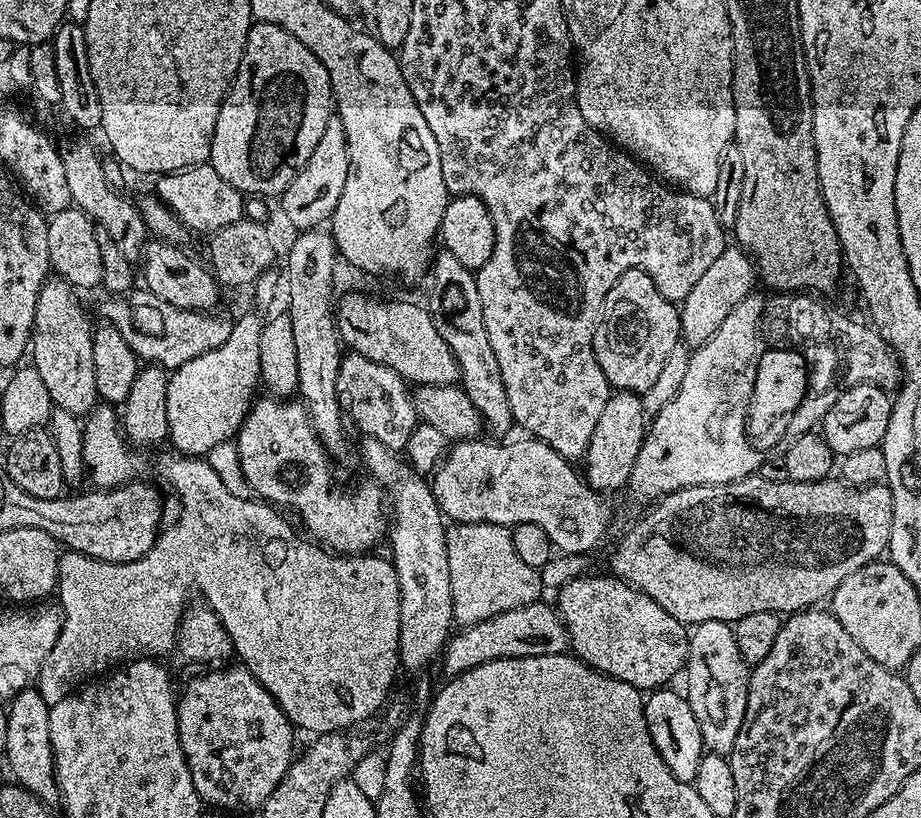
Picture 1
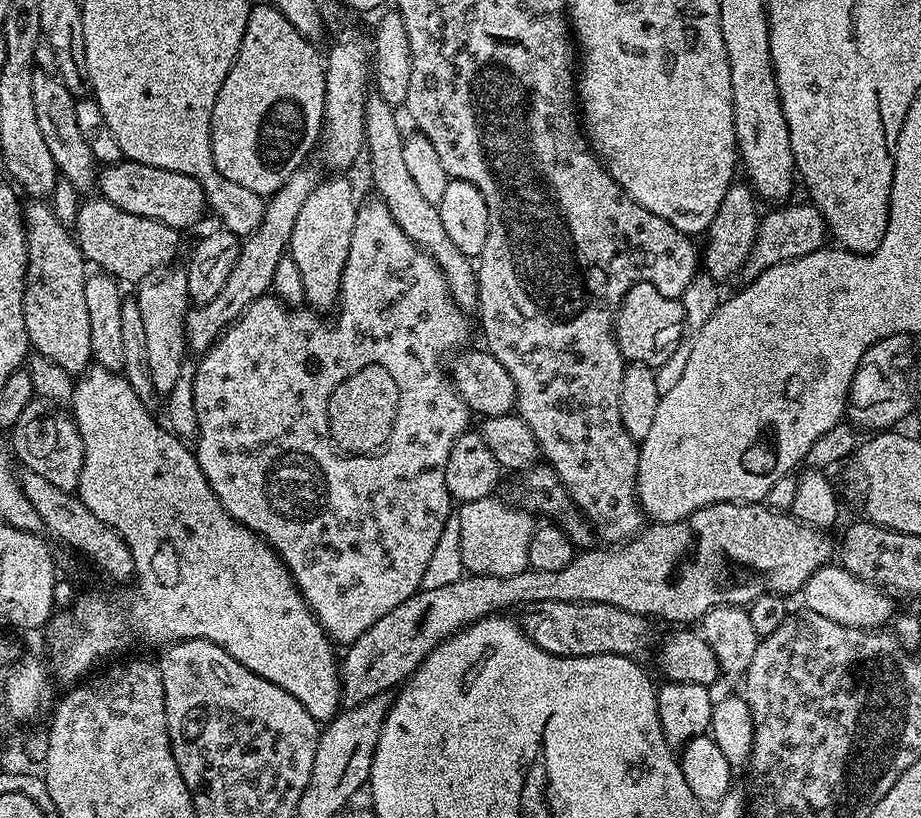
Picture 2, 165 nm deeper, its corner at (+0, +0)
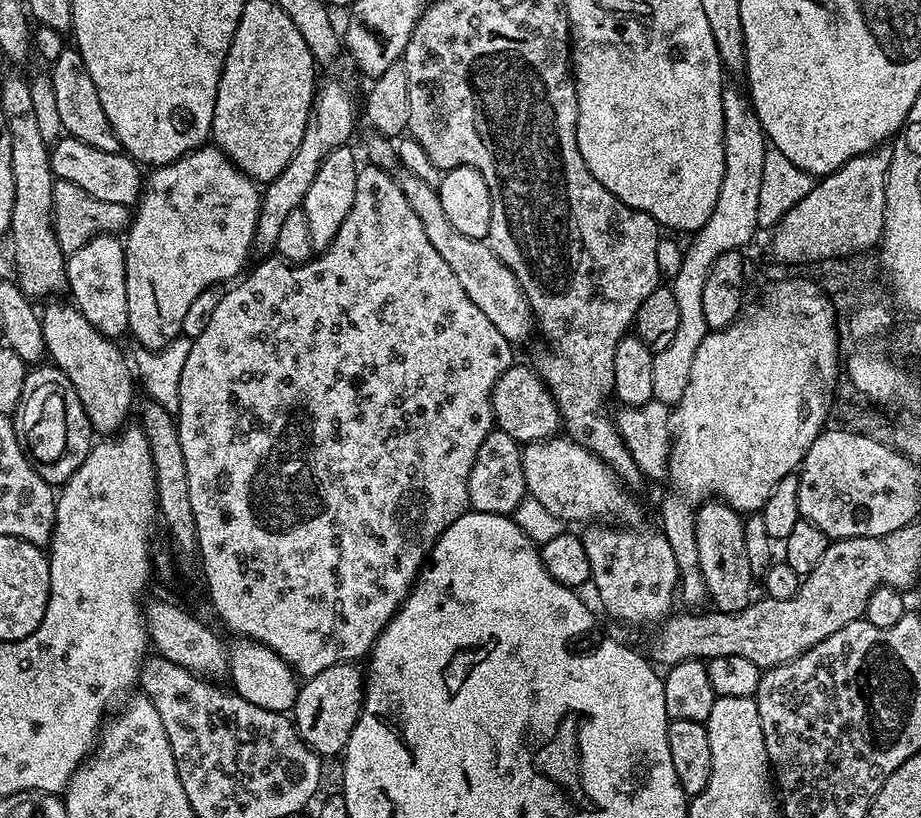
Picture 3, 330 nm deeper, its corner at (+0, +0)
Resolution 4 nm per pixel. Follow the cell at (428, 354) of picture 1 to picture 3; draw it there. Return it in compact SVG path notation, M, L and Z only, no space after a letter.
M513 362L496 380L492 391L492 419L499 431L510 434L521 445L551 440L561 431L560 411L535 367Z

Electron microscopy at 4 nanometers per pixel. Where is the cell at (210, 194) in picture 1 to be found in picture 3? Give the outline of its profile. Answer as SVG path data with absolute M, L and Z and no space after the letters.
M65 135L51 145L52 175L57 180L74 182L74 186L82 186L86 194L94 194L94 198L102 198L102 202L118 202L135 205L142 191L141 165L123 151L107 152L94 150L94 146L86 146L86 142L78 142Z

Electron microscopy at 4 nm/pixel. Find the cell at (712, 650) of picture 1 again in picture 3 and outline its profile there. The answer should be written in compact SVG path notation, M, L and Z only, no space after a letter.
M715 498L704 501L696 510L696 560L706 582L708 600L718 612L740 612L754 596L754 577L750 558L746 558L744 522L741 513Z

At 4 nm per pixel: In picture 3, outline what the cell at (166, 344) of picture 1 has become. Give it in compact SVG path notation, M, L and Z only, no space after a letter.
M321 79L317 83L316 92L312 96L310 114L306 118L306 130L302 134L302 142L298 142L294 158L286 162L286 170L282 170L278 178L267 181L260 197L255 247L261 248L264 254L271 253L275 249L278 233L287 215L301 209L306 198L306 190L310 190L315 176L318 175L318 169L322 167L322 162L326 162L326 154L349 143L348 139L356 128L356 116L358 120L358 100L352 97L351 90L342 81Z

